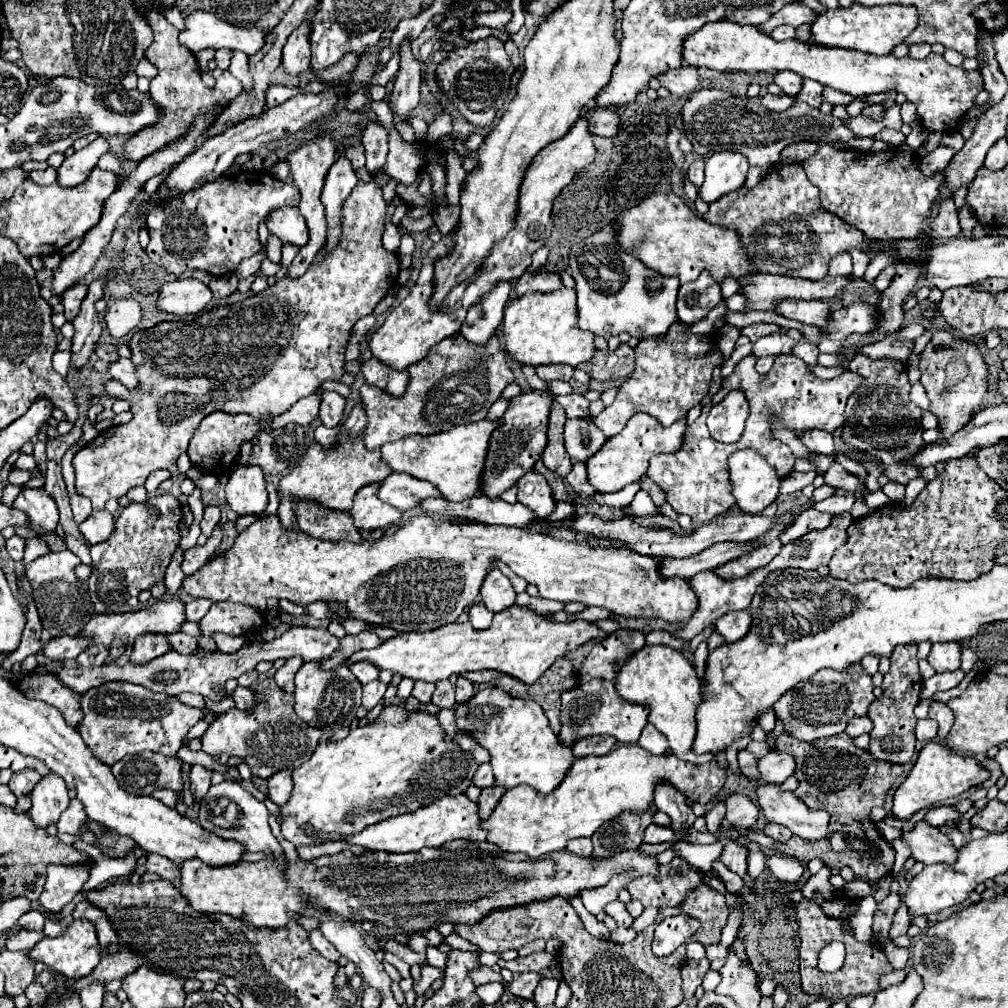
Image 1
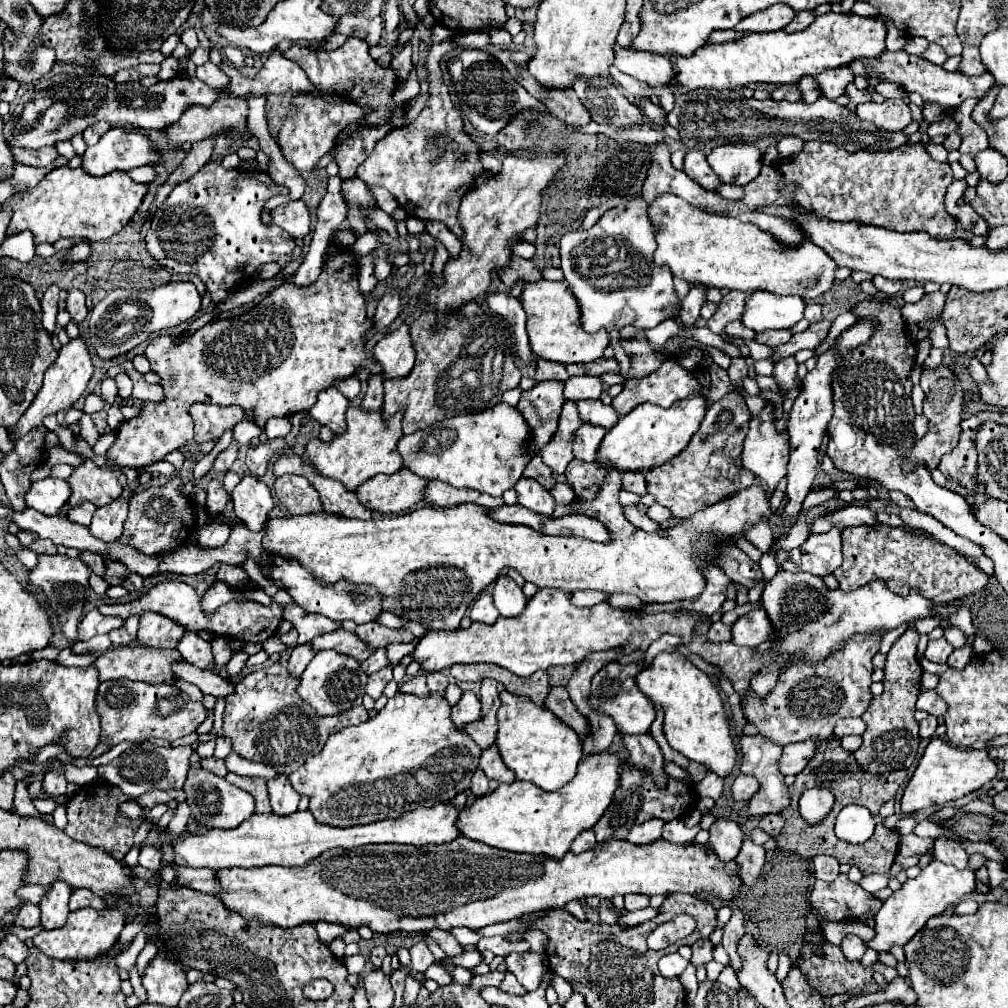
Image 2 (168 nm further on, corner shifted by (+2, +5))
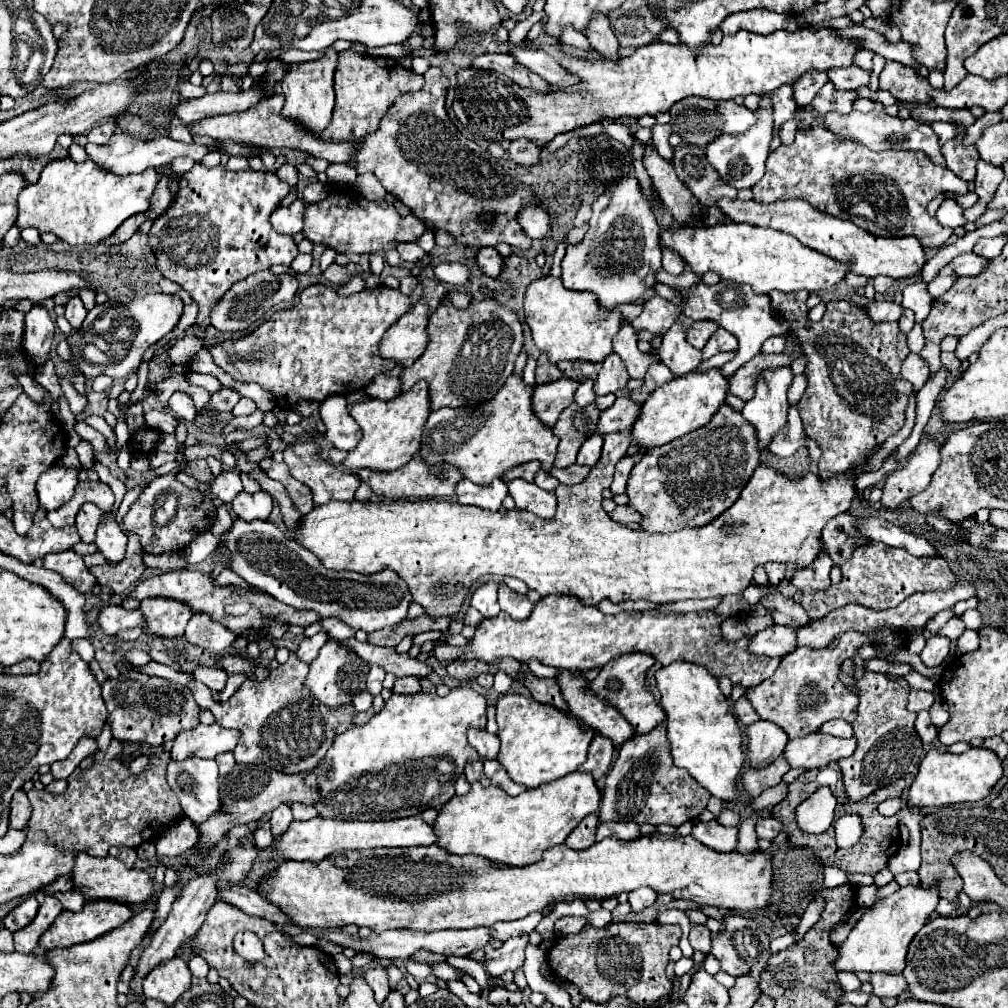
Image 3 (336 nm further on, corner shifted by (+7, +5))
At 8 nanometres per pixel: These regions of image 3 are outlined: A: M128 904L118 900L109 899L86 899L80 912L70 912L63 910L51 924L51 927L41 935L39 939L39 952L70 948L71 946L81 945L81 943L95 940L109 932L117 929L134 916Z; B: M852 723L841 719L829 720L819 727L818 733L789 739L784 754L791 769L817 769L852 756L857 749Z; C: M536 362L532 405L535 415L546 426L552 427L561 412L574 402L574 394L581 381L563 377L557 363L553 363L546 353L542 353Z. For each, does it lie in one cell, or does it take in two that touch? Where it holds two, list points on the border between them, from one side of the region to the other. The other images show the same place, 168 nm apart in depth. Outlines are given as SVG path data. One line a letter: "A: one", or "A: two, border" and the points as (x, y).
A: one
B: two, border (818, 733), (846, 738), (853, 736)
C: two, border (562, 377), (546, 383), (535, 384)

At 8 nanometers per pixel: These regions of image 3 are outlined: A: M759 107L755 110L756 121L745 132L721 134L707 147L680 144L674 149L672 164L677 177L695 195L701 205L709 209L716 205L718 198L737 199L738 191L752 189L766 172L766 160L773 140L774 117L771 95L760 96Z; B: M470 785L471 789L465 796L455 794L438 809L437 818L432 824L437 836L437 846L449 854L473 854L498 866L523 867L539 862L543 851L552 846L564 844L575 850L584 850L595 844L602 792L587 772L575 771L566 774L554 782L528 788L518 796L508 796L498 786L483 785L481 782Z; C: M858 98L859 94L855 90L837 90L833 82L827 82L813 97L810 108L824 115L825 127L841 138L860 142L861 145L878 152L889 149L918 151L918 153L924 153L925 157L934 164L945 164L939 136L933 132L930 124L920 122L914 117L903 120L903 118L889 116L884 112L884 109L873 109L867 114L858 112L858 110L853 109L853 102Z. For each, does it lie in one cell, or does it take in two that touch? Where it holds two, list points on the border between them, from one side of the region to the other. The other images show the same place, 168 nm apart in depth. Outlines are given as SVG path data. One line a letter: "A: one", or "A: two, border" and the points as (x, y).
A: two, border (705, 148), (705, 156), (708, 163), (737, 191)
B: two, border (598, 810), (589, 813), (568, 834), (563, 840), (564, 843)
C: two, border (853, 110), (846, 114), (828, 112), (824, 115)

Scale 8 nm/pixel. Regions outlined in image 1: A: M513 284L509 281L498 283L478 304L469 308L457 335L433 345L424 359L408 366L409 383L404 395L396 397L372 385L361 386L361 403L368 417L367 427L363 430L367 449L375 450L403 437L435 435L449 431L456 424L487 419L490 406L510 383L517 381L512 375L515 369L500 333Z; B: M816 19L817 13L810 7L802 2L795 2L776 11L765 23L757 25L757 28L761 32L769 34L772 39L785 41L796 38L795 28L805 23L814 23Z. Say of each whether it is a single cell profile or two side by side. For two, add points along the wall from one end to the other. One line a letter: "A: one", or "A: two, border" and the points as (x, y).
A: two, border (499, 331), (483, 345), (467, 340), (460, 332)
B: two, border (794, 28), (789, 23), (782, 23), (776, 26), (769, 34)

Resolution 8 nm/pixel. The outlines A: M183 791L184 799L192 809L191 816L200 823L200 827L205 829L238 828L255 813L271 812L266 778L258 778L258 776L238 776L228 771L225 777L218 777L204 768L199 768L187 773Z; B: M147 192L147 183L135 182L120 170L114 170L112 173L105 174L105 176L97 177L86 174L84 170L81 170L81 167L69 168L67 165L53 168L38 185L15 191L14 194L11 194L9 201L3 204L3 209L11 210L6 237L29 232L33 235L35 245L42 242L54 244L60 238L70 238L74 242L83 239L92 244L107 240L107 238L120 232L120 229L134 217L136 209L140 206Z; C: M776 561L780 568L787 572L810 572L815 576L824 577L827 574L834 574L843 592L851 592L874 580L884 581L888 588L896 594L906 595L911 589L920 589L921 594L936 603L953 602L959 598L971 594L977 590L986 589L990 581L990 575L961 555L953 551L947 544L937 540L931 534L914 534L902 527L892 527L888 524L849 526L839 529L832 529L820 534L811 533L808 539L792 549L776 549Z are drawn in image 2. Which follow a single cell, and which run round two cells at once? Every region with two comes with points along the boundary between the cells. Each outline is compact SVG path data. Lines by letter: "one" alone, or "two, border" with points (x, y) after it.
A: two, border (224, 778), (234, 785), (245, 789), (251, 795), (254, 800), (255, 812)
B: one
C: two, border (841, 531), (842, 561), (833, 572)

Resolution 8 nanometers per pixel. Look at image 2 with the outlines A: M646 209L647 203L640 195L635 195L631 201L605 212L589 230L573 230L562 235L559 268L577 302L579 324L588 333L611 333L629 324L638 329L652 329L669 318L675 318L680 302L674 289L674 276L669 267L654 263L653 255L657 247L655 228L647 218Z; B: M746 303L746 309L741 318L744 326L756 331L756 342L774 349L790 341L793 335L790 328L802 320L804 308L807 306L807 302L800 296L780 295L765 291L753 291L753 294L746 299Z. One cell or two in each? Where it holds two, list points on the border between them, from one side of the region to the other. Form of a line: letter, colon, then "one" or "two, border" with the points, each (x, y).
A: one
B: two, border (789, 329), (769, 328), (757, 333)

